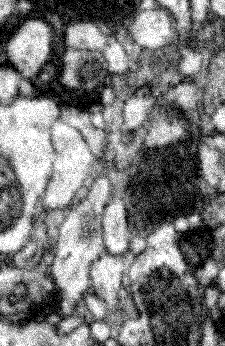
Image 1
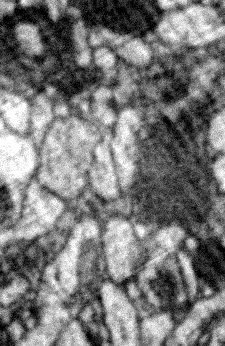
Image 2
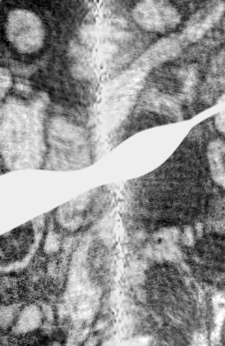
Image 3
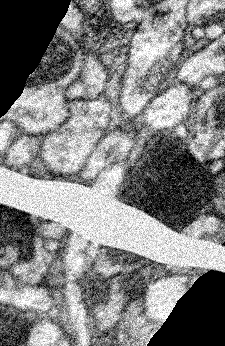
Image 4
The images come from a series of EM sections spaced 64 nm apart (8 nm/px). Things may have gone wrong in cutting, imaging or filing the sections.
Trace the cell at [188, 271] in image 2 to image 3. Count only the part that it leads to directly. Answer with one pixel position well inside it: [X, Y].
[189, 241]

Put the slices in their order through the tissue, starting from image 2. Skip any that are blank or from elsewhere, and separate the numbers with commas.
2, 4, 3, 1

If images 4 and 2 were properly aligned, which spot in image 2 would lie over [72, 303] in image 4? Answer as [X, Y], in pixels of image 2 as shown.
[162, 68]

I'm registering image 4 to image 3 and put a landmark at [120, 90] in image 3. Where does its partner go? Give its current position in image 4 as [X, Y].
[78, 250]

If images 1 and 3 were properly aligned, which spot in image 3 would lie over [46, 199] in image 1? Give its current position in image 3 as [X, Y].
[55, 226]

